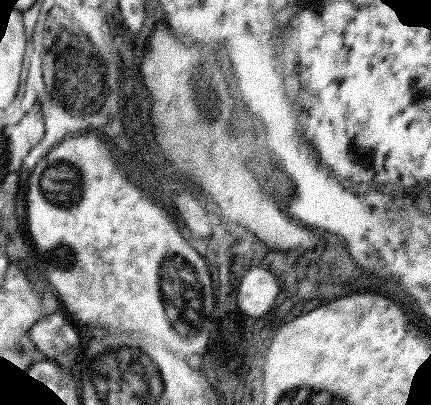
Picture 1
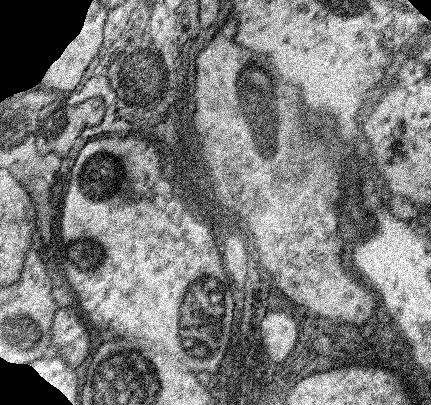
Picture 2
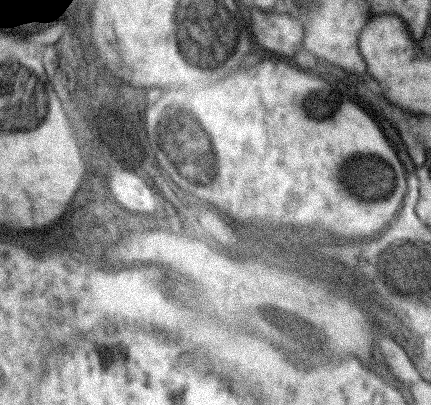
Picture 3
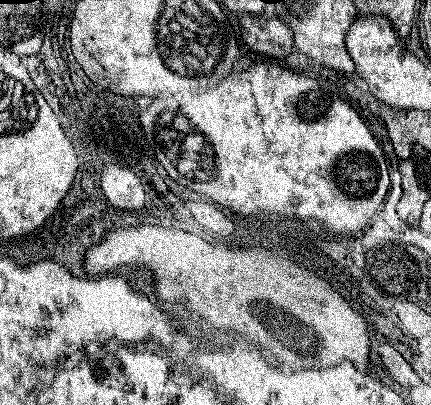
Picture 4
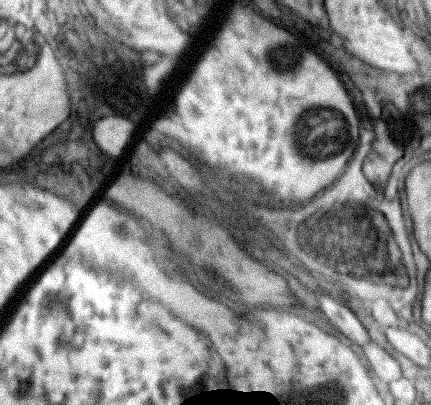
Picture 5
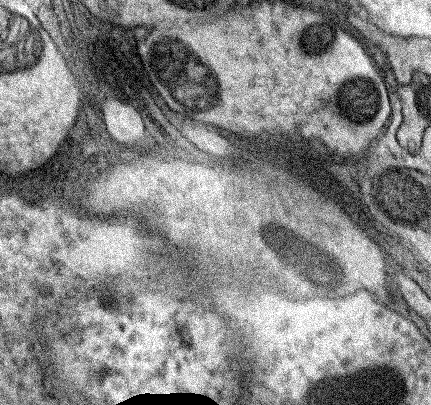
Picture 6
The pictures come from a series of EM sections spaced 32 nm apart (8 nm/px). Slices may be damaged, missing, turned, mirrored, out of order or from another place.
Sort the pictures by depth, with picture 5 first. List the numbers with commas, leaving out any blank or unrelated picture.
5, 1, 3, 4, 6, 2

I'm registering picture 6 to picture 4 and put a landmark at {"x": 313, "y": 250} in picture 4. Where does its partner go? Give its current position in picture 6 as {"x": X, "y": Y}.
{"x": 319, "y": 171}

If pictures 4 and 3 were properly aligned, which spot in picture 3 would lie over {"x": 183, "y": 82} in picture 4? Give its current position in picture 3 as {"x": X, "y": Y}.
{"x": 195, "y": 73}

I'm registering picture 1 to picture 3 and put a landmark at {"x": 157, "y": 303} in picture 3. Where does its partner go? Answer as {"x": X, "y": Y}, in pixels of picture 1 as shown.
{"x": 308, "y": 180}

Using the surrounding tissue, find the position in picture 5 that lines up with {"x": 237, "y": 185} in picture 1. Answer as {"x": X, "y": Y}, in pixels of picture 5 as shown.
{"x": 157, "y": 214}

